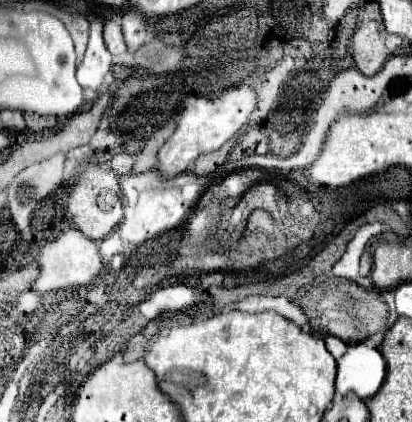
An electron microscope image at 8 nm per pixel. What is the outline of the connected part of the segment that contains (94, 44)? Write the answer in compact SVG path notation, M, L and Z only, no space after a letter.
M95 21L89 33L89 47L83 63L77 67L77 81L83 89L99 91L105 75L111 71L111 53L103 43L103 21Z

